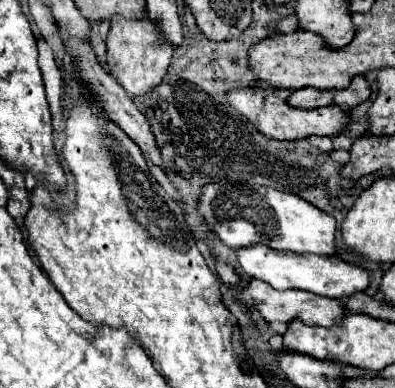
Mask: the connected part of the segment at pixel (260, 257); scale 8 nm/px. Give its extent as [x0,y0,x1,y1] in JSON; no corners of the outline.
[237,244,369,298]

